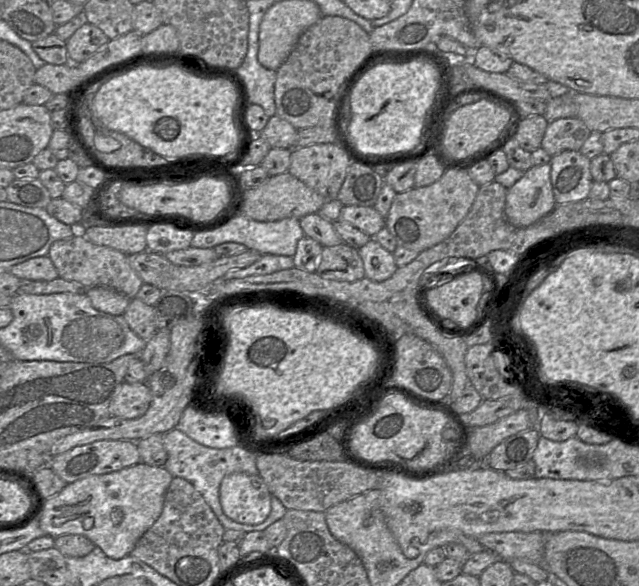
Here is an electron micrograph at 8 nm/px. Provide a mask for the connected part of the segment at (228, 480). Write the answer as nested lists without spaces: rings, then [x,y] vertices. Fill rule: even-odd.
[[[228,474],[220,484],[222,509],[238,523],[262,523],[270,514],[271,497],[272,494],[259,474]]]

